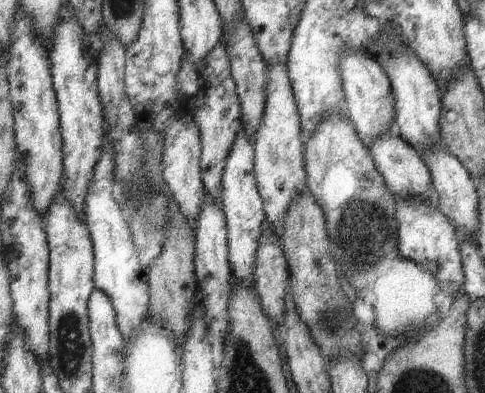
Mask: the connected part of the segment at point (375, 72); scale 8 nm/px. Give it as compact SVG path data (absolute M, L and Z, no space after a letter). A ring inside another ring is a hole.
M347 53L339 60L347 119L354 126L358 139L365 146L369 146L374 138L388 132L389 124L394 120L394 98L390 82L381 66L369 56Z

